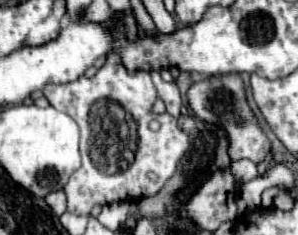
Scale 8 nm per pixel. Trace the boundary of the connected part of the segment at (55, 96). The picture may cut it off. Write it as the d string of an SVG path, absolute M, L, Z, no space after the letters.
M115 53L107 57L95 77L81 77L65 85L47 85L43 95L55 109L69 113L81 131L81 167L63 187L69 213L89 215L95 205L137 201L159 193L189 149L189 137L177 125L175 117L169 113L151 113L157 99L151 75L145 71L129 75Z

